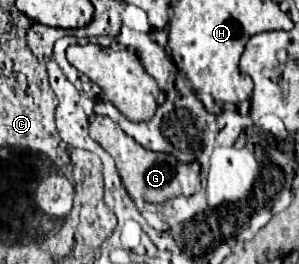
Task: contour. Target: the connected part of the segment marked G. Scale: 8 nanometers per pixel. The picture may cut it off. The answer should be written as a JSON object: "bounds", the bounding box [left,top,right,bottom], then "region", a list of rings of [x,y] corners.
{"bounds":[89,116,181,204],"region":[[[93,116],[89,124],[89,136],[99,142],[115,160],[121,182],[131,198],[143,198],[153,204],[161,204],[173,196],[181,194],[181,184],[177,180],[177,160],[171,154],[149,152],[141,144],[137,144],[131,136],[127,136],[119,124],[115,124],[107,116]]]}

